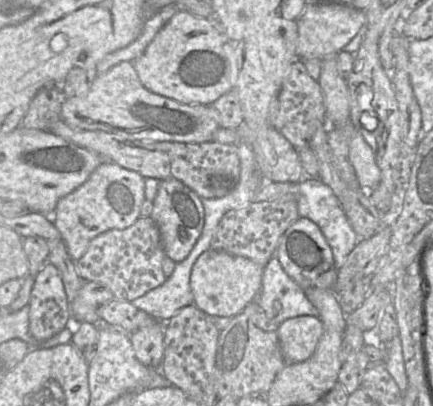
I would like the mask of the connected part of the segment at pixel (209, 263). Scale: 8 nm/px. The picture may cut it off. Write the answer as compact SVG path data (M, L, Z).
M208 249L195 261L190 274L193 303L210 316L233 317L261 290L263 267L245 257Z

